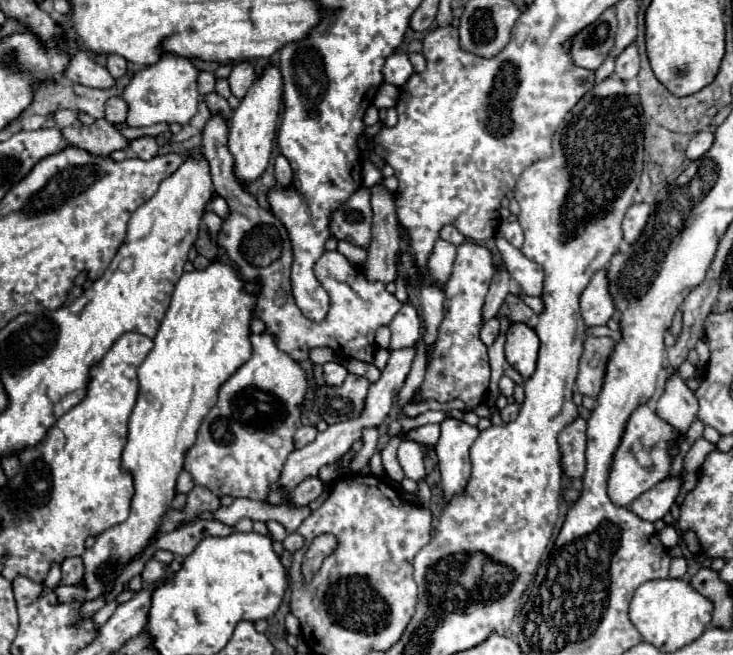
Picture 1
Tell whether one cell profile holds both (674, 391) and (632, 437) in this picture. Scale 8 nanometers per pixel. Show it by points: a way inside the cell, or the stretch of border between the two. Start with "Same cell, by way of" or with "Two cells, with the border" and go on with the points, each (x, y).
Two cells, with the border (655, 411), (662, 421), (665, 421), (668, 425), (671, 425), (671, 428), (674, 428), (674, 431), (678, 433), (680, 438)

